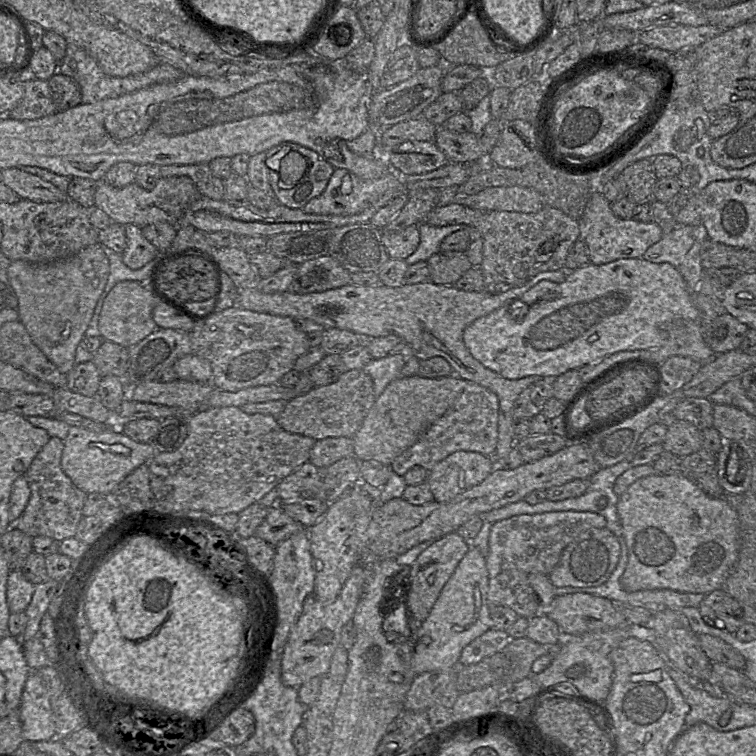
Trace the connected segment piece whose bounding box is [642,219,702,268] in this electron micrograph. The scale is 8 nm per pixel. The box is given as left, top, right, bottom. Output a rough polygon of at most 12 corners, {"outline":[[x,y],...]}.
{"outline":[[676,225],[642,258],[678,268],[701,226]]}

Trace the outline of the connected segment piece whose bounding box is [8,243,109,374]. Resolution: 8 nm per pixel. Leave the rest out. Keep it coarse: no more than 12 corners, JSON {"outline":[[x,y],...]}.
{"outline":[[100,243],[14,260],[19,321],[64,374],[108,276]]}

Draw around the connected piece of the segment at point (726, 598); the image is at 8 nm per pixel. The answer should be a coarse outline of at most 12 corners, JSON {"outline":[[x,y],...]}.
{"outline":[[721,589],[698,609],[706,624],[733,635],[746,623],[739,602]]}

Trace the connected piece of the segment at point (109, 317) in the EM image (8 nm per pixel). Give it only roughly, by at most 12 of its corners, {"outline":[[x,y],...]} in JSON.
{"outline":[[118,282],[98,328],[126,348],[159,328],[158,298],[147,283]]}

